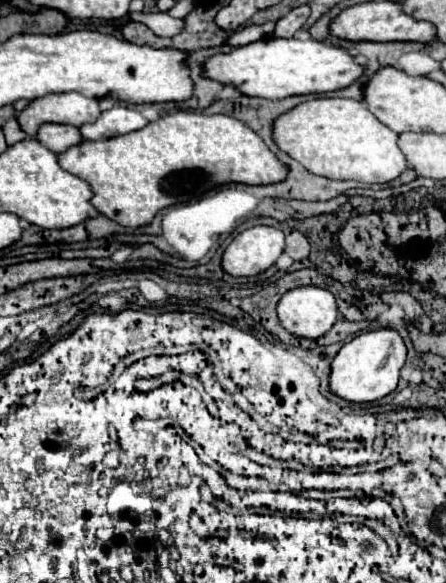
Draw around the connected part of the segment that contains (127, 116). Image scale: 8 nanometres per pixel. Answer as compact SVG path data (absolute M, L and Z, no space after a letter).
M115 105L99 115L99 119L91 125L81 125L79 133L83 139L109 139L117 135L125 135L145 127L149 121L135 109L127 105Z

